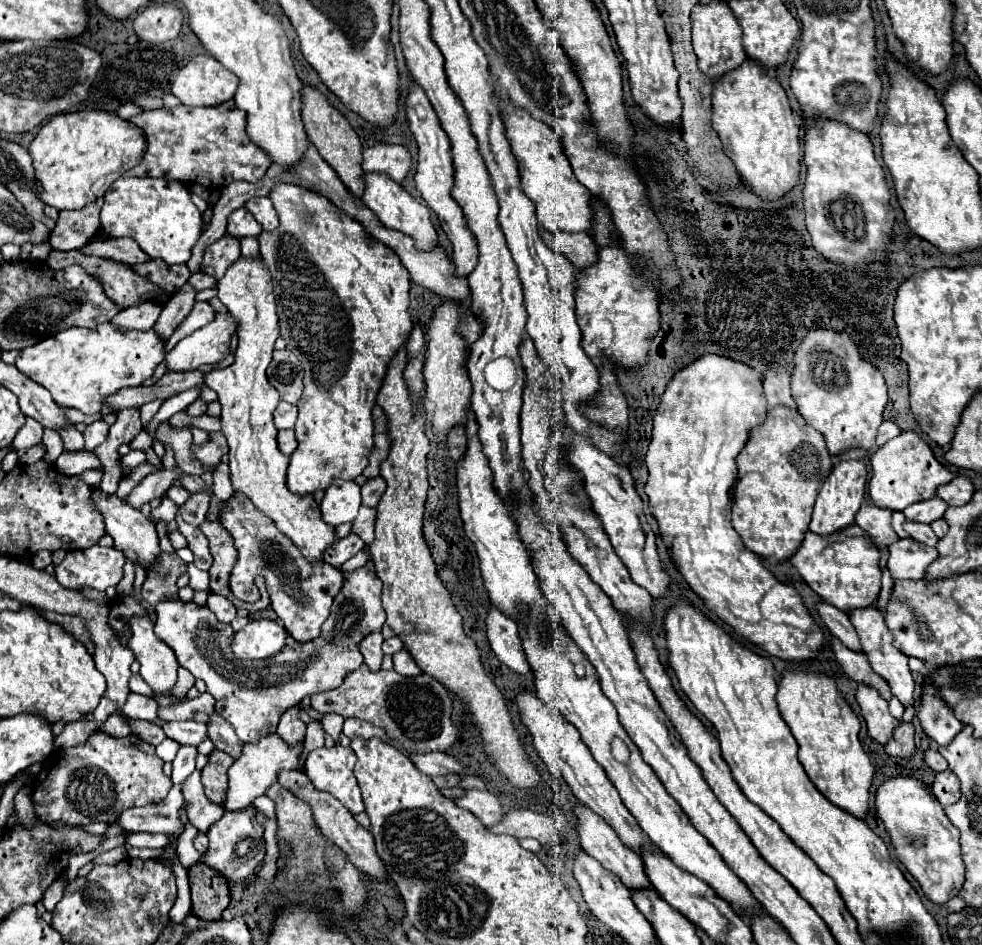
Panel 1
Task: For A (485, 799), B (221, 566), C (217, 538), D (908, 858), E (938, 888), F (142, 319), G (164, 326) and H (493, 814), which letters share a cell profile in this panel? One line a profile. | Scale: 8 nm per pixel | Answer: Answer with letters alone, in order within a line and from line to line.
A H
B C
D E
F
G

